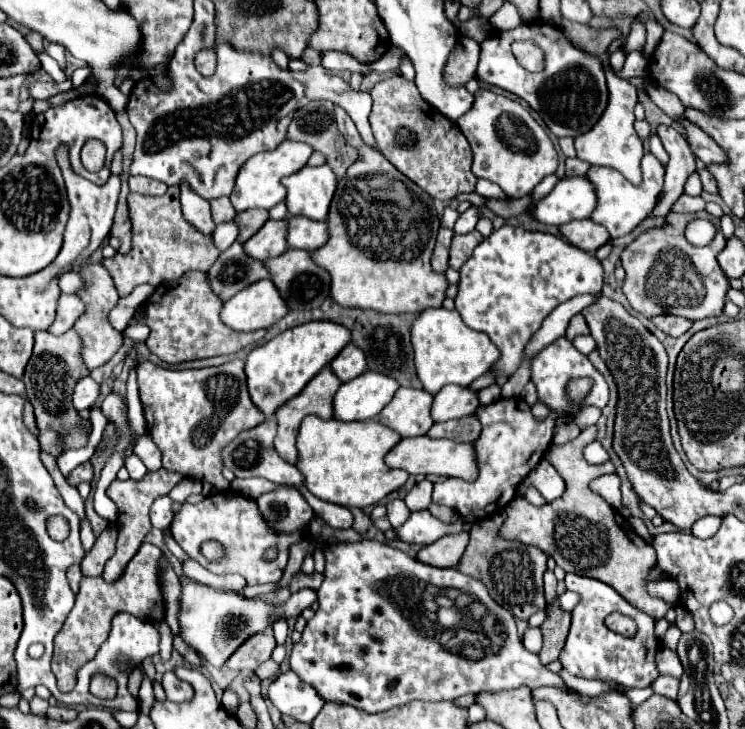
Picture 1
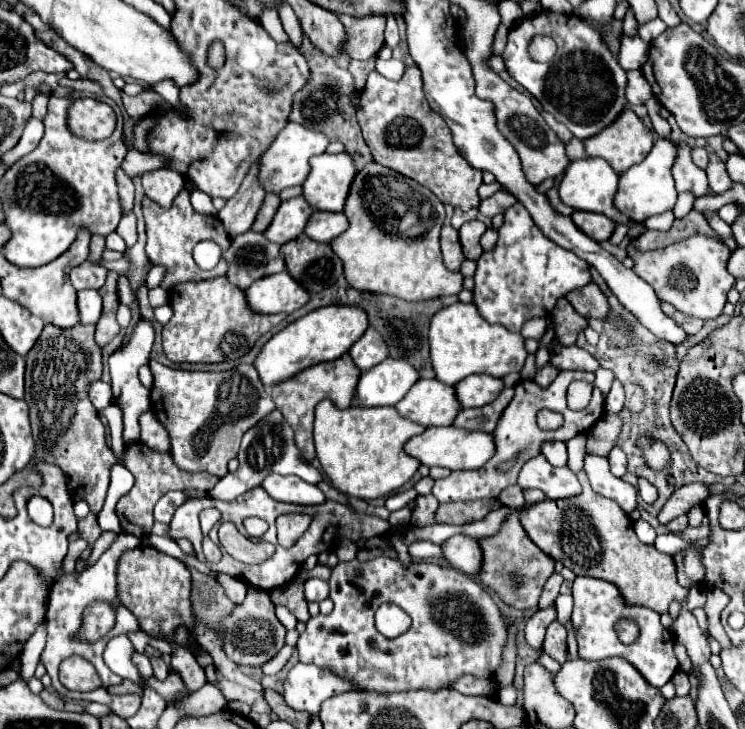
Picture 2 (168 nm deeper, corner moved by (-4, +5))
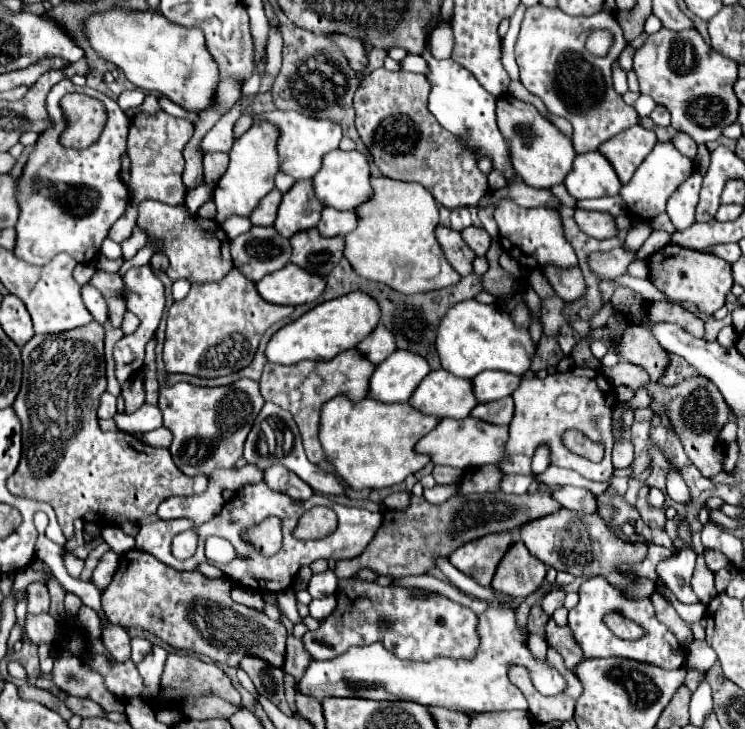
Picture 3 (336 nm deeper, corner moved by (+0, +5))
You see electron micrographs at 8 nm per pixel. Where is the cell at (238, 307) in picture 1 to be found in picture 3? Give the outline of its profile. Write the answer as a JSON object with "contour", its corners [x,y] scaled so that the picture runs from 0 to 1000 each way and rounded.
{"contour":[[[385,361],[380,369],[361,374],[345,388],[348,405],[366,418],[407,418],[423,413],[436,396],[436,383],[409,374],[399,364]]]}

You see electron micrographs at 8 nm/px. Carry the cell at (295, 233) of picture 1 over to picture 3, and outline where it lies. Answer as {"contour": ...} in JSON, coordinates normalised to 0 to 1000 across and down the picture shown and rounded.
{"contour":[[[436,284],[431,292],[431,303],[426,309],[426,317],[434,325],[452,325],[466,322],[479,311],[479,295],[477,289],[452,289],[444,284]]]}

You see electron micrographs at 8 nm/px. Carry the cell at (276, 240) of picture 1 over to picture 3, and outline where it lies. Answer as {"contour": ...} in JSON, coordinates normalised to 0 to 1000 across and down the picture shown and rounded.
{"contour":[[[399,248],[393,259],[380,267],[366,311],[377,325],[388,328],[401,317],[426,311],[431,287],[434,281],[428,281],[417,265],[417,248]]]}

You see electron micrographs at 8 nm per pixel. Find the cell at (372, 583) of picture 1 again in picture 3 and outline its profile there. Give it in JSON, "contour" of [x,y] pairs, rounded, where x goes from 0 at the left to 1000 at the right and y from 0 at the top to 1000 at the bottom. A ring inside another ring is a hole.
{"contour":[[[482,791],[455,794],[455,808],[450,811],[452,830],[442,846],[428,852],[428,863],[407,871],[409,893],[417,904],[447,904],[460,898],[468,888],[514,879],[519,893],[546,907],[579,907],[584,901],[635,904],[646,882],[640,841],[592,813],[557,819],[557,808],[560,805],[511,805],[506,797],[490,797]],[[509,846],[522,849],[517,866],[509,863]]]}

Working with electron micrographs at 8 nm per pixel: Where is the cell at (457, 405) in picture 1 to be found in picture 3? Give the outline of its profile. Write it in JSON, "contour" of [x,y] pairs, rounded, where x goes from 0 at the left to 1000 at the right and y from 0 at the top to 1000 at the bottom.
{"contour":[[[648,509],[632,520],[635,528],[635,542],[643,553],[656,553],[667,550],[672,545],[681,545],[691,536],[697,528],[699,517],[691,517],[686,512],[675,509]]]}

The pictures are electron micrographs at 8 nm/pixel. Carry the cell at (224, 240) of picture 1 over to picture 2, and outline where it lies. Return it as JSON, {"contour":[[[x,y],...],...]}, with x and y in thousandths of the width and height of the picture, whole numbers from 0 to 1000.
{"contour":[[[350,215],[332,235],[315,270],[310,270],[305,276],[305,281],[291,292],[294,300],[299,303],[307,325],[323,322],[337,314],[340,300],[356,273],[356,259],[348,254],[348,226],[350,226]]]}

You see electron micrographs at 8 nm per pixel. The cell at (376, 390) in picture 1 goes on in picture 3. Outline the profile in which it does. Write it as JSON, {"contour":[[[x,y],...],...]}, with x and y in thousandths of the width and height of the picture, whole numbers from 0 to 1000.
{"contour":[[[533,479],[503,503],[495,523],[495,545],[511,553],[546,550],[576,509],[568,490]]]}

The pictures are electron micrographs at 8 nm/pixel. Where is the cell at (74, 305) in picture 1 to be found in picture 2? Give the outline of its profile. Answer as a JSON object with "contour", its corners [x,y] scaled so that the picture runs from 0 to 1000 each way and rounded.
{"contour":[[[128,396],[106,399],[106,435],[109,443],[130,443],[136,435],[136,405]]]}

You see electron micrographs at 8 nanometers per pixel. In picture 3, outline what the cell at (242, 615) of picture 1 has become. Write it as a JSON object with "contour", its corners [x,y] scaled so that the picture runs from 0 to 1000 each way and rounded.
{"contour":[[[439,781],[436,786],[420,789],[417,797],[415,797],[415,805],[412,805],[417,819],[423,819],[423,822],[442,819],[442,816],[450,813],[450,808],[452,808],[452,791],[450,791],[450,786],[444,781]]]}

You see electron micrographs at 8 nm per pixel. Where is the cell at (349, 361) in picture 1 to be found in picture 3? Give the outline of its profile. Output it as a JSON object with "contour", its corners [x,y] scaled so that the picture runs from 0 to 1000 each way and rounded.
{"contour":[[[506,446],[503,454],[498,460],[493,460],[482,473],[479,473],[482,484],[487,484],[501,501],[511,498],[514,492],[519,492],[528,481],[530,481],[530,465],[525,462],[525,457],[519,451],[514,451],[514,446]]]}

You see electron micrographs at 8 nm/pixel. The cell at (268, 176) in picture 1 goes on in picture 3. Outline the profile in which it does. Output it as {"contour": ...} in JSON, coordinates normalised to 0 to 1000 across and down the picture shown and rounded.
{"contour":[[[364,126],[356,129],[337,129],[322,133],[325,154],[336,150],[341,156],[358,155],[360,165],[372,174],[374,193],[372,193],[372,213],[374,213],[374,235],[391,240],[393,246],[417,246],[431,226],[434,210],[442,210],[455,202],[455,193],[460,188],[458,174],[447,166],[434,163],[417,163],[404,155],[391,152],[372,152],[368,145]]]}

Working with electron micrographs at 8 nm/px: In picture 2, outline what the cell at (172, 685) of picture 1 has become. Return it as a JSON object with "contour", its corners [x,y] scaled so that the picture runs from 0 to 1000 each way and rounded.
{"contour":[[[213,898],[200,901],[200,907],[203,907],[203,915],[205,915],[205,929],[213,931],[213,934],[221,934],[224,926],[227,926],[227,912]]]}

